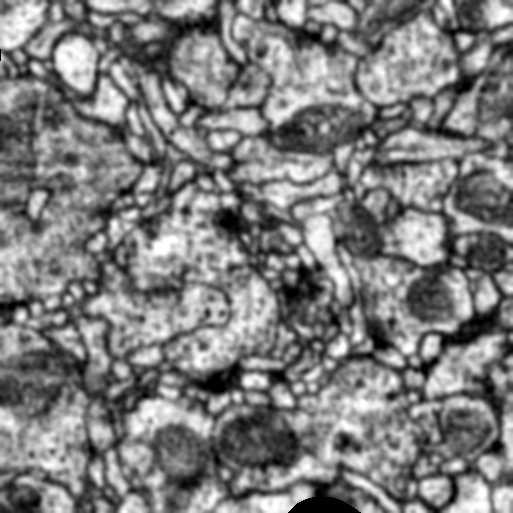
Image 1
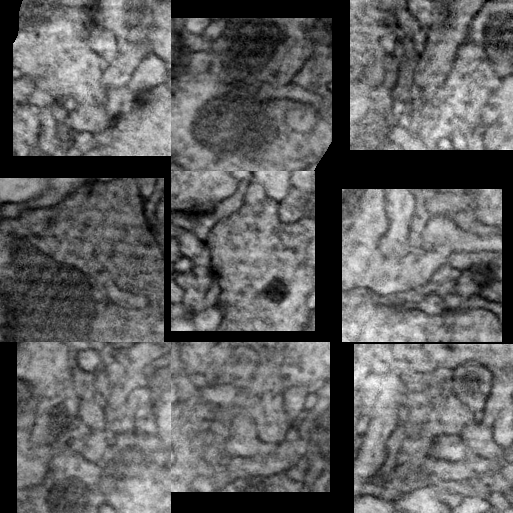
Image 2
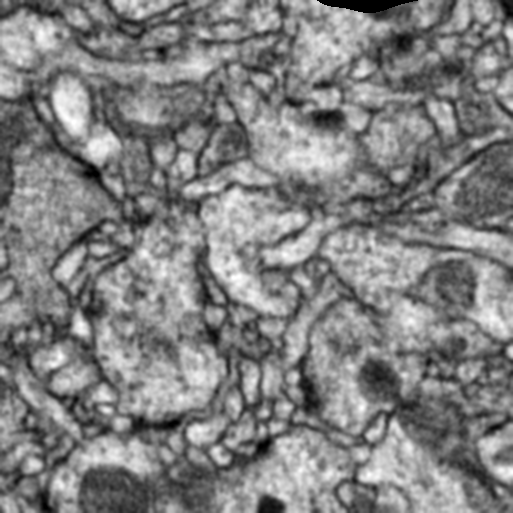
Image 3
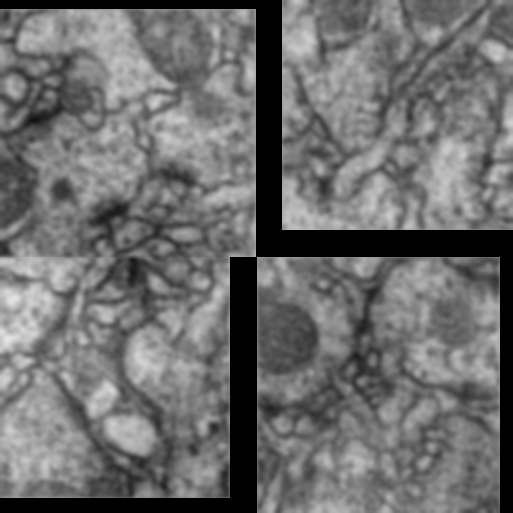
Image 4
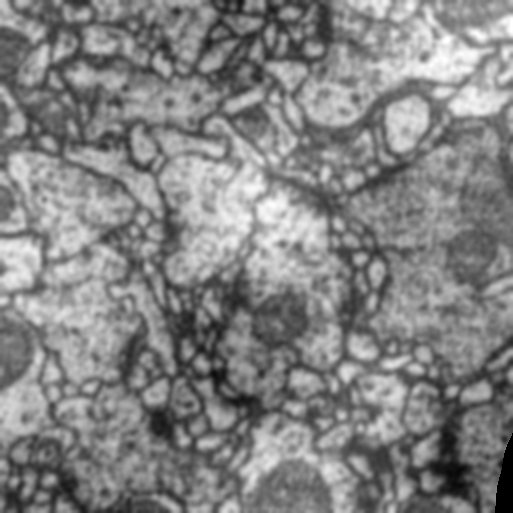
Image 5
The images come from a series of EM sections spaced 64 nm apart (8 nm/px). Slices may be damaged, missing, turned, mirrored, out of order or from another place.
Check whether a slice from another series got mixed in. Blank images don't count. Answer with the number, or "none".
none

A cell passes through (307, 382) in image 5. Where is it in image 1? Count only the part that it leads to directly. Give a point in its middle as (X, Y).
(147, 357)

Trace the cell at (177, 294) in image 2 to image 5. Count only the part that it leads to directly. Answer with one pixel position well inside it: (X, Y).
(201, 364)

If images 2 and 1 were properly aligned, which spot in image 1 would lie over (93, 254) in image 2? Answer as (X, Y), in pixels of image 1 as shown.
(57, 174)

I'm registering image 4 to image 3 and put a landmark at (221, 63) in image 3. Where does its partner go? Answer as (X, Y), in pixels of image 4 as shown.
(208, 299)

